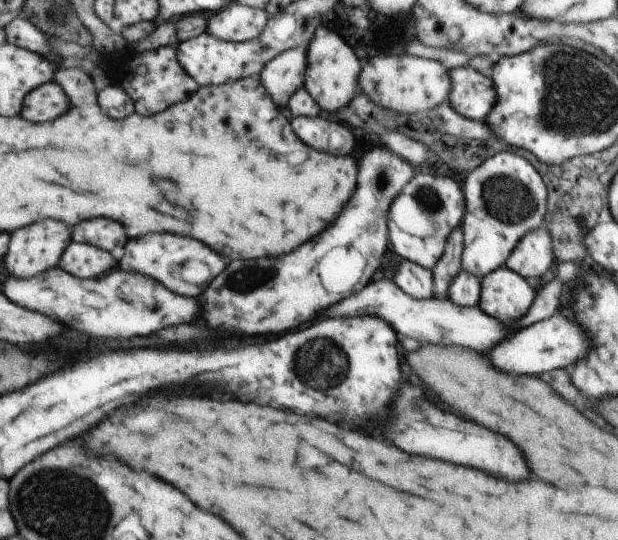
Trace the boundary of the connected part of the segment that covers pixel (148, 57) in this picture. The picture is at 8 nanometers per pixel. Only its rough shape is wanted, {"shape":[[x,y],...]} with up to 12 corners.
{"shape":[[174,46],[113,52],[112,84],[151,116],[200,87]]}

